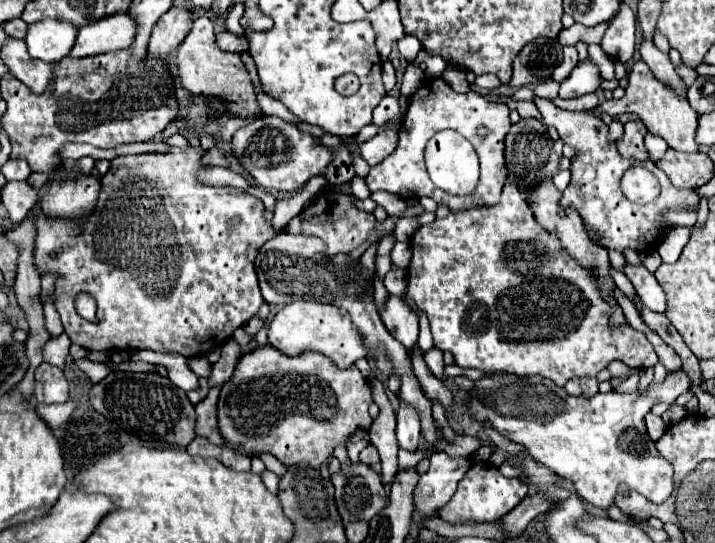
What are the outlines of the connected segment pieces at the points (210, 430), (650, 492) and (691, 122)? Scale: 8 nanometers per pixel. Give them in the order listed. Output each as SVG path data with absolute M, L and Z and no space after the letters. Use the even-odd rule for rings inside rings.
M215 387L205 401L197 403L195 433L197 437L207 437L215 445L223 445L223 439L217 431L217 399L219 399L219 387Z
M679 371L677 375L667 375L661 385L649 385L647 395L639 397L637 393L621 395L621 393L597 393L591 399L583 397L567 397L563 387L557 387L555 383L543 379L543 377L517 377L517 375L503 375L503 377L483 377L475 381L475 389L469 393L471 401L471 413L477 421L491 421L491 425L507 439L527 445L527 451L543 465L547 465L551 471L555 471L561 477L571 479L577 483L579 495L601 509L607 509L615 503L615 495L619 485L627 485L629 489L641 493L651 503L663 503L673 493L673 469L671 463L655 449L655 443L651 437L647 437L645 429L645 415L649 413L651 405L657 401L673 403L681 393L689 389L689 377L685 371Z
M637 61L629 73L629 85L625 89L625 97L623 99L611 99L605 101L601 105L597 105L595 109L585 111L589 115L601 117L601 115L611 115L617 117L621 113L635 113L639 115L639 119L645 123L647 131L665 139L665 143L675 149L675 151L683 151L683 153L697 153L699 145L695 141L695 131L697 131L697 113L689 107L687 99L673 93L673 89L665 87L663 83L659 83L653 73L649 71L649 67L643 61Z

